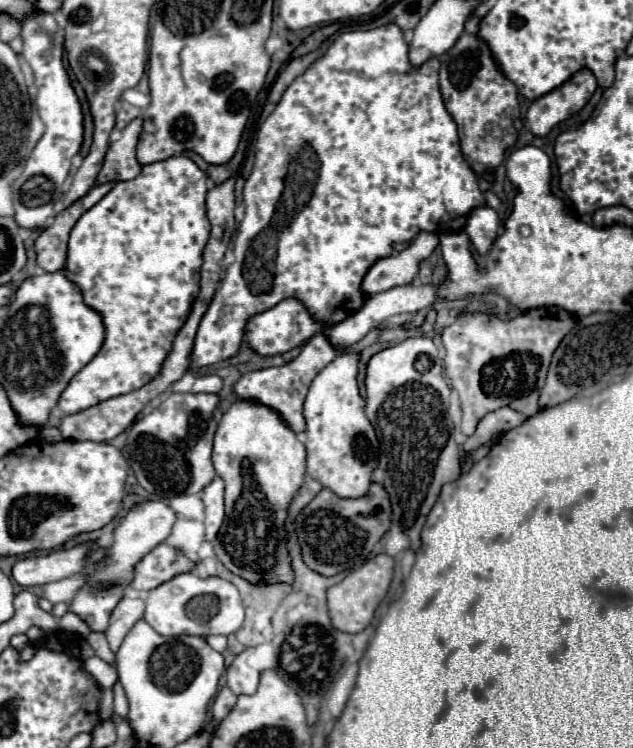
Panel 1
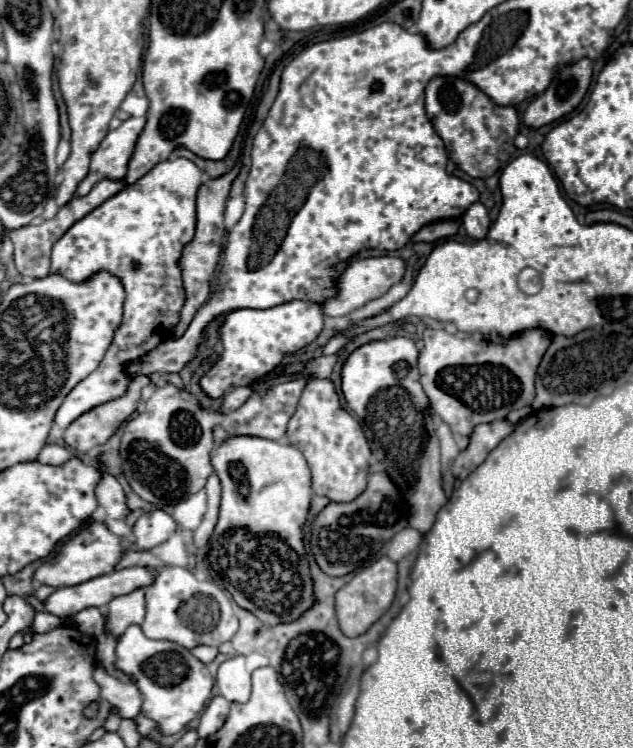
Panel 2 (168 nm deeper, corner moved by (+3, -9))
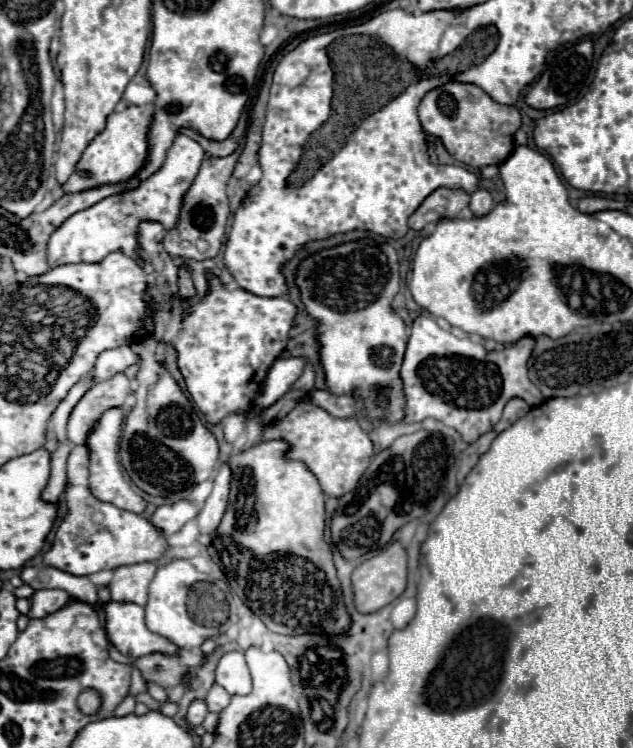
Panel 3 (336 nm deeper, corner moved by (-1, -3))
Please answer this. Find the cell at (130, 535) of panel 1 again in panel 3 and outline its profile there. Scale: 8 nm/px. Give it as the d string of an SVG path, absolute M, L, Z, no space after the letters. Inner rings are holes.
M178 500L174 504L160 506L152 516L152 524L158 526L164 534L176 534L186 522L196 518L196 514L198 514L198 508L192 502Z

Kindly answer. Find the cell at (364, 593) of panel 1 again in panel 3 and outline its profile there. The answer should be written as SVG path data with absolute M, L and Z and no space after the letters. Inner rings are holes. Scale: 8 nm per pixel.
M392 542L384 552L378 556L362 562L354 574L352 574L352 584L354 584L354 604L360 612L376 612L396 600L404 590L406 590L406 580L408 580L408 566L404 564L404 546L400 542Z

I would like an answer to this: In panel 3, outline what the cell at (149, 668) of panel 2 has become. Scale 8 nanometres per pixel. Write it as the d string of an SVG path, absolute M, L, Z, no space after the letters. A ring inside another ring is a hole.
M110 600L102 604L106 616L106 636L108 642L120 650L124 656L144 656L154 650L174 654L178 646L170 640L150 632L144 624L144 608L134 602L116 602Z

